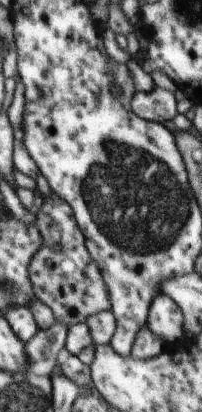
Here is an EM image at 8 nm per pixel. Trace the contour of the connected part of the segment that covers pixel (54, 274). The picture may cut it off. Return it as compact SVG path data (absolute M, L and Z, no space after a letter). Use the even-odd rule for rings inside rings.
M52 191L48 197L44 197L35 225L43 234L45 244L31 263L31 281L38 300L52 309L57 322L69 327L86 322L88 318L103 311L110 311L113 304L109 288L98 263L86 248L84 233L73 215L71 206L59 194ZM53 244L60 244L58 252L52 249Z

